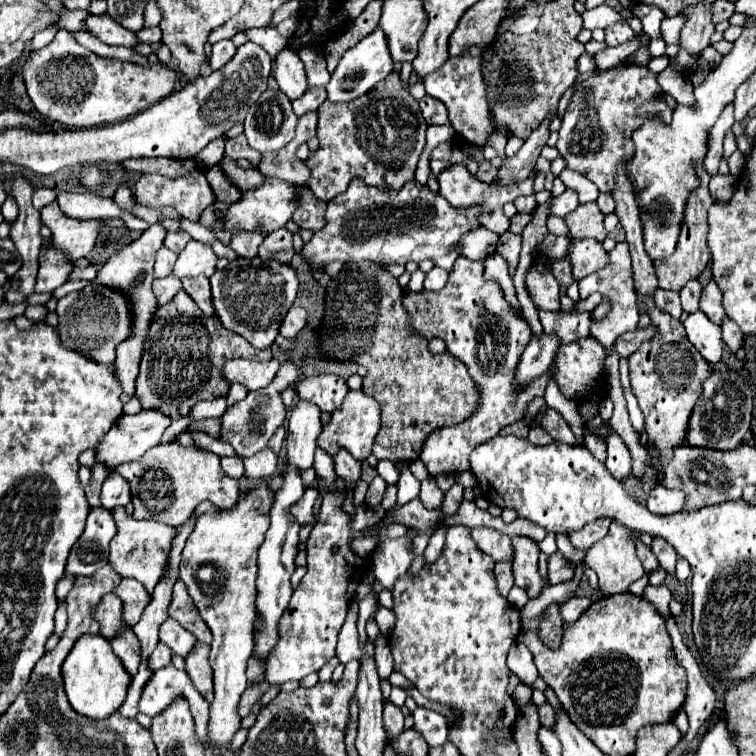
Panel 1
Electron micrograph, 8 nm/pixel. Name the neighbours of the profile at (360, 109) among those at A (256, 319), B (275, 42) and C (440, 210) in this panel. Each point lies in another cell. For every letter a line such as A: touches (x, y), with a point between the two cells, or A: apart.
A: apart
B: apart
C: touches (348, 187)

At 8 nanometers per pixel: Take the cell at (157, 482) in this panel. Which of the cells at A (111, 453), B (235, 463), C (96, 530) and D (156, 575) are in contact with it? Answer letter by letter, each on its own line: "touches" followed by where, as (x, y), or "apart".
A: touches (137, 458)
B: touches (225, 472)
C: apart
D: touches (154, 520)

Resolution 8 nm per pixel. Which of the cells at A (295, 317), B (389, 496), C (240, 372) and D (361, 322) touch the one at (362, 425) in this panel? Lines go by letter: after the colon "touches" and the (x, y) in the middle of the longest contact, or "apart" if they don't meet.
A: apart
B: apart
C: apart
D: touches (379, 415)

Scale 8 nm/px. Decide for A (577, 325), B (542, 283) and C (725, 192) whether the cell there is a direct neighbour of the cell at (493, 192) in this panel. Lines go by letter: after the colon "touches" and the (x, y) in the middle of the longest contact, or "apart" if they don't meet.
A: apart
B: apart
C: apart

